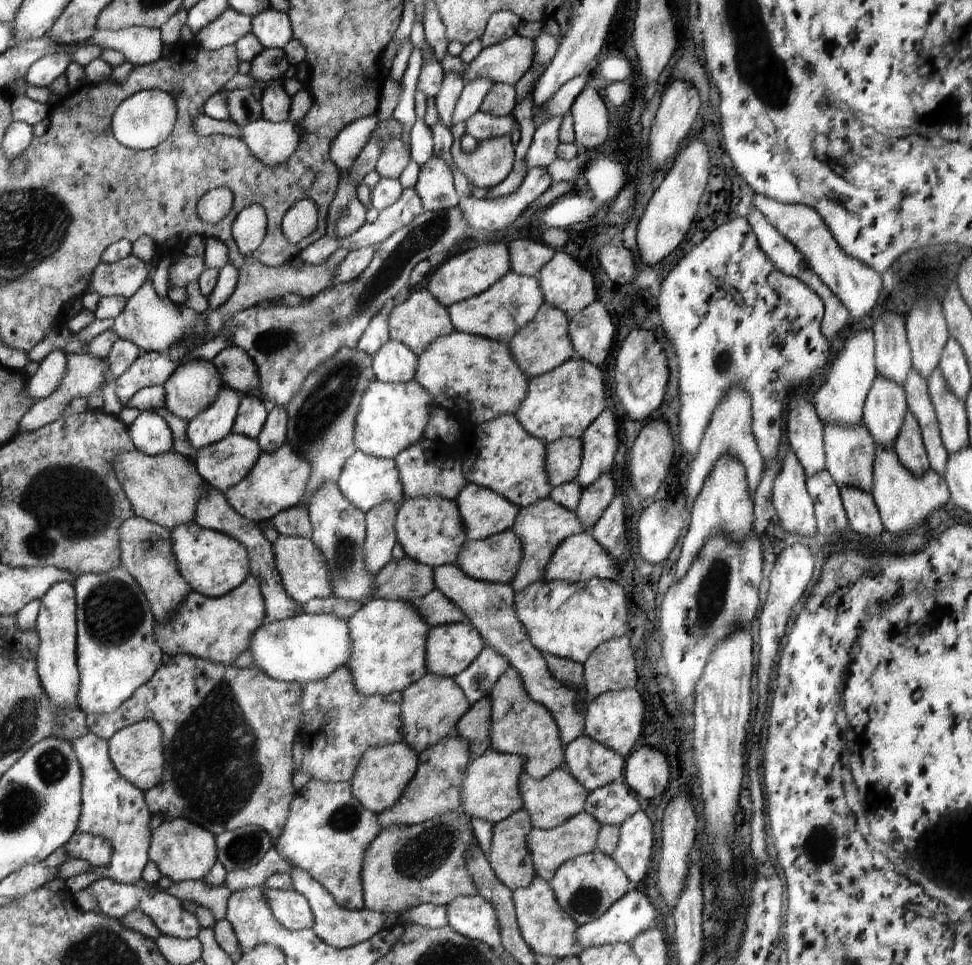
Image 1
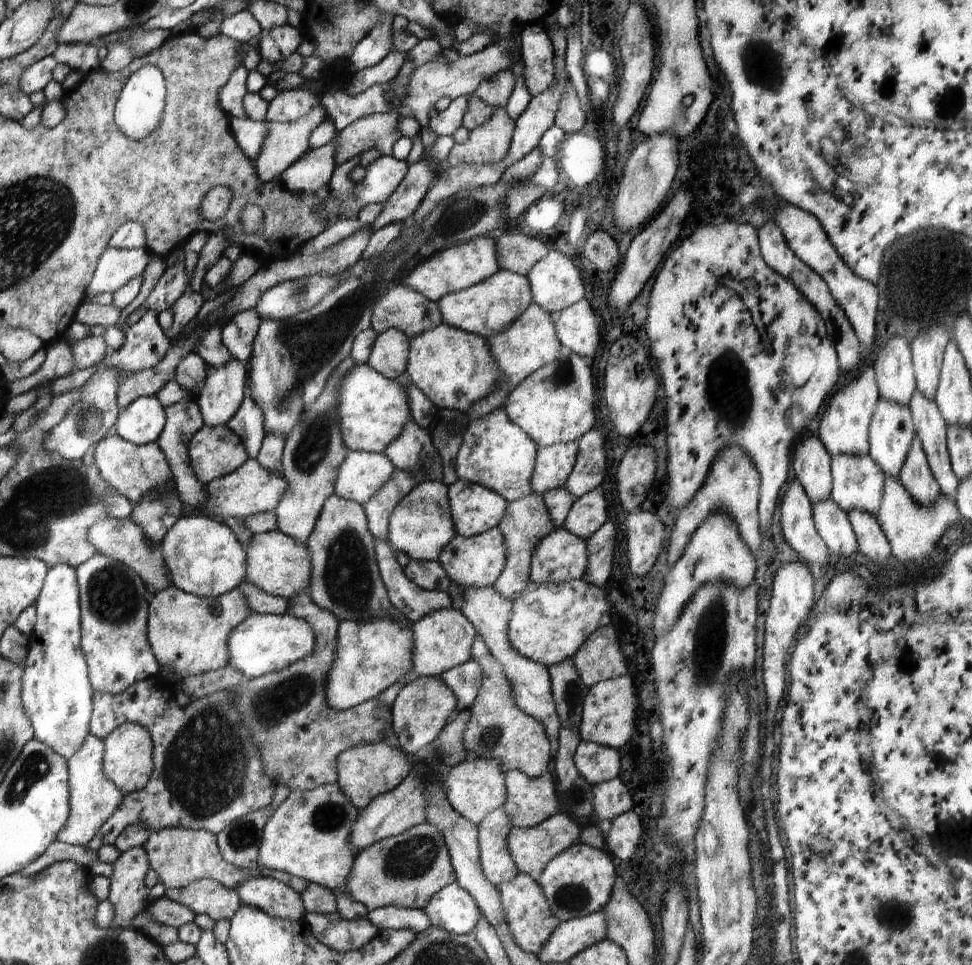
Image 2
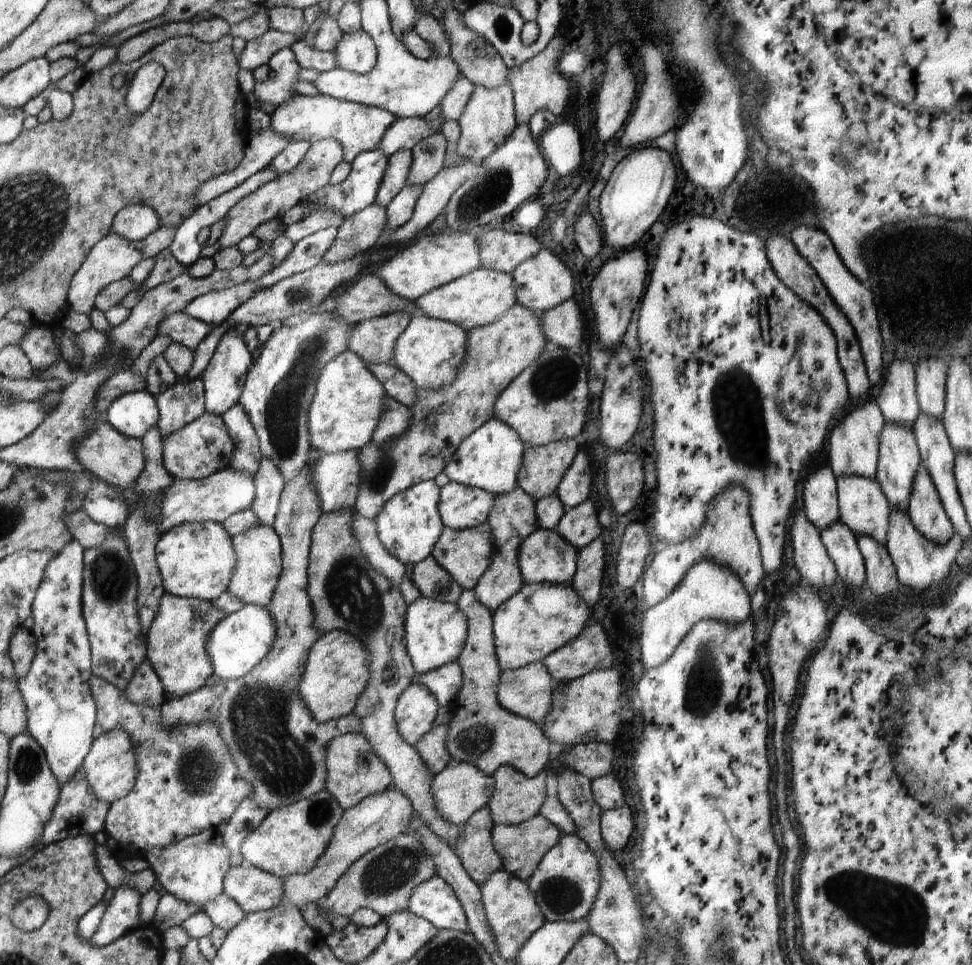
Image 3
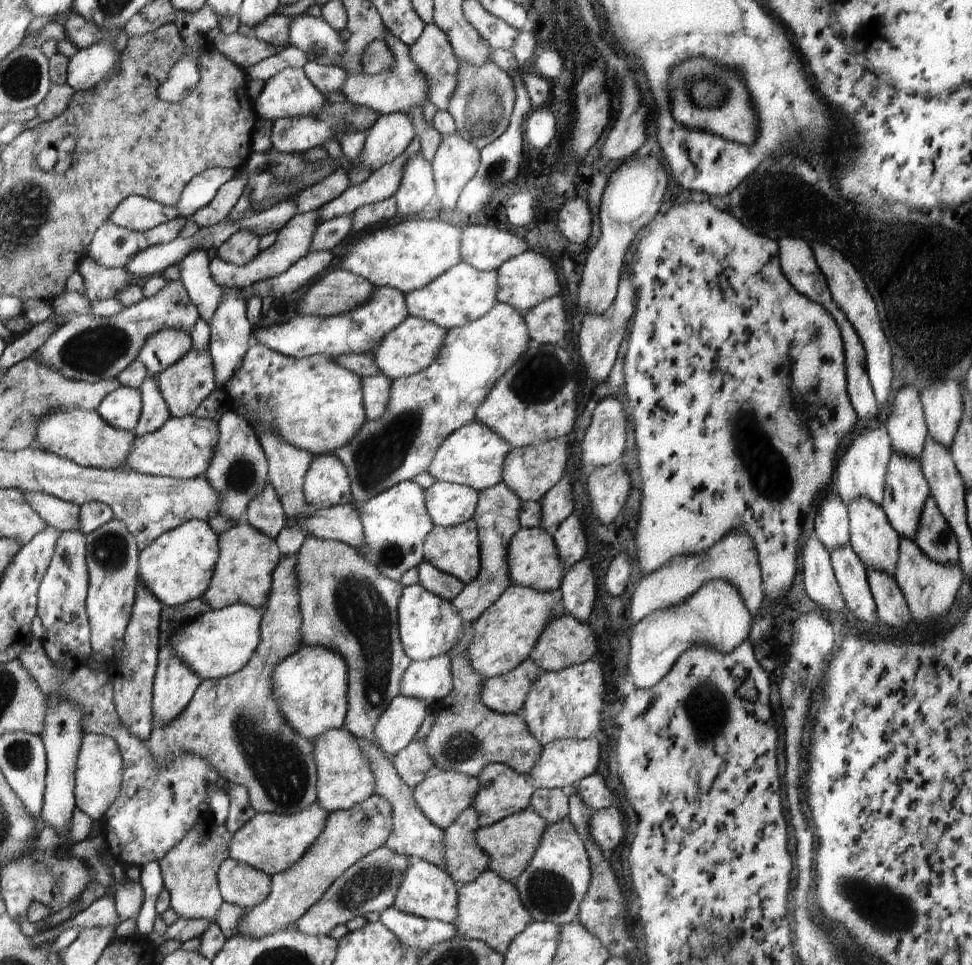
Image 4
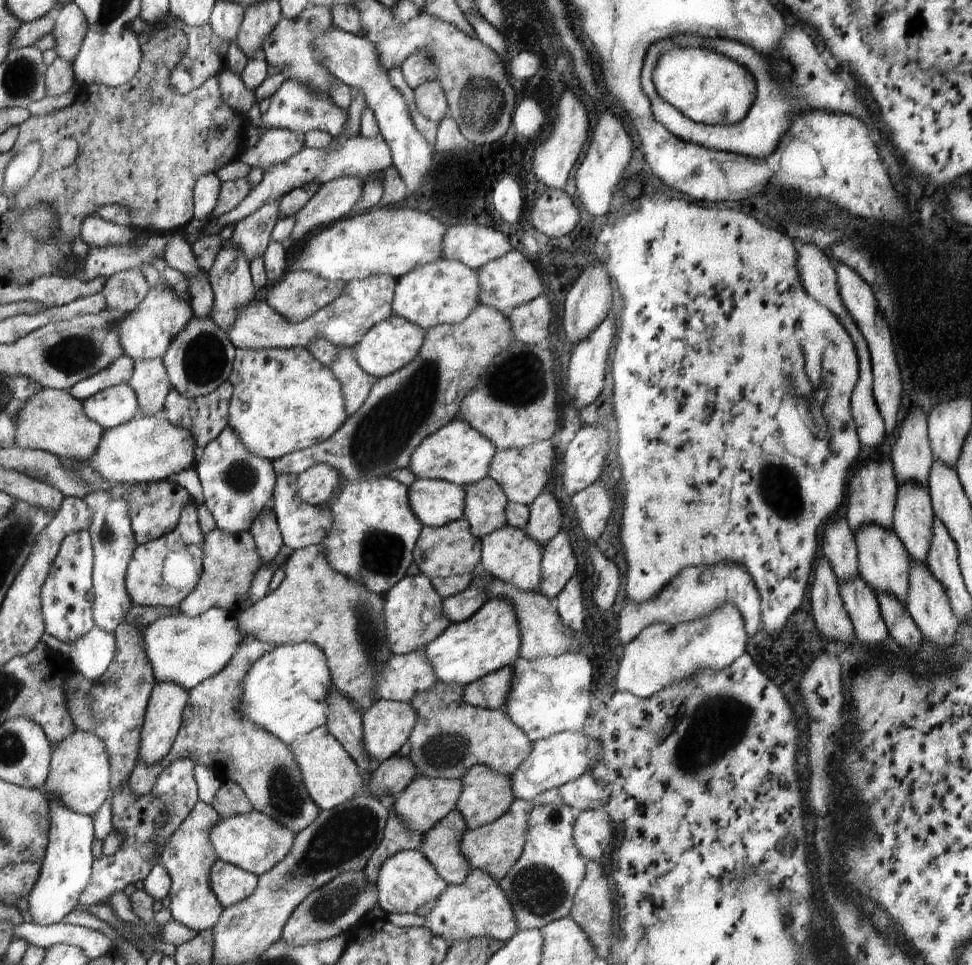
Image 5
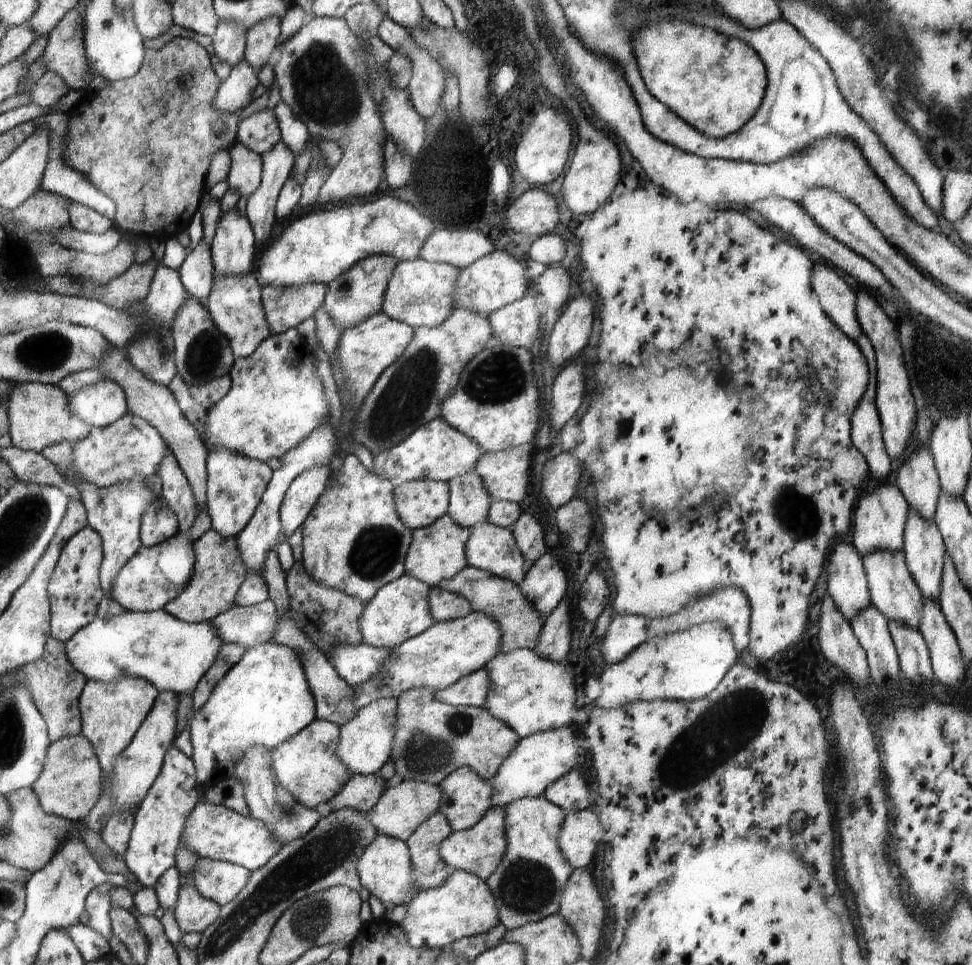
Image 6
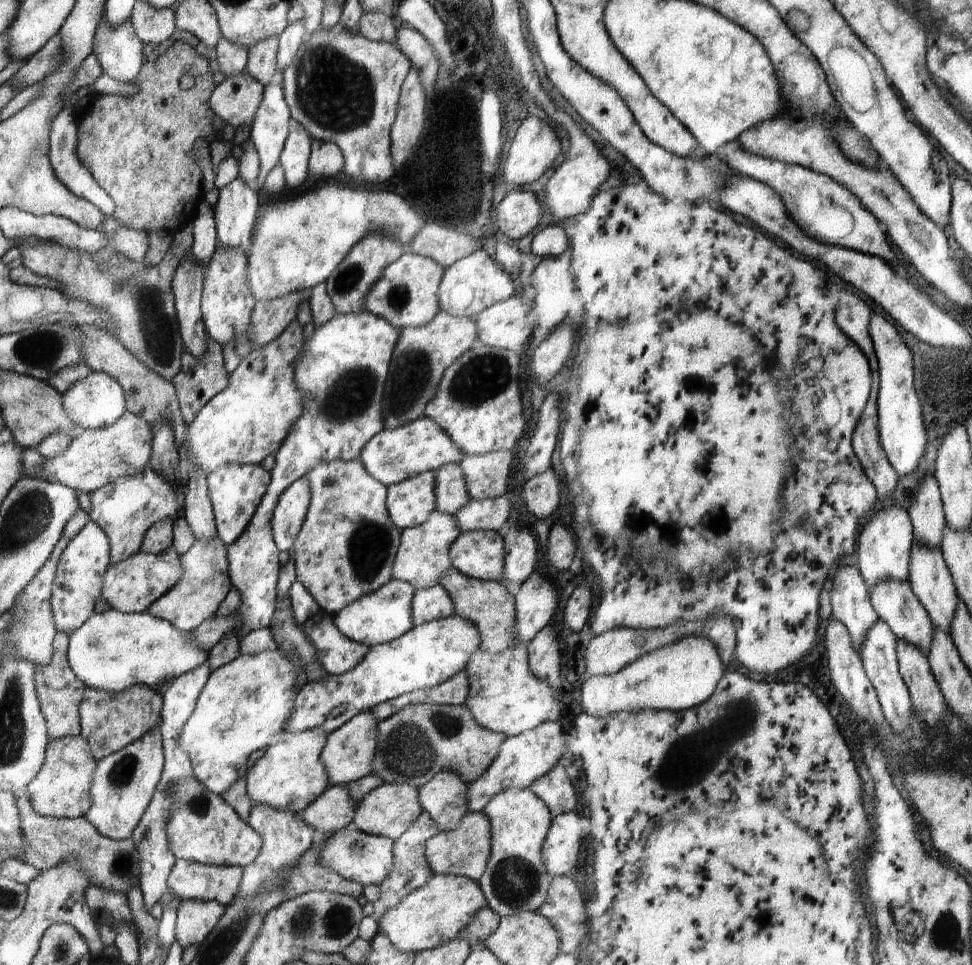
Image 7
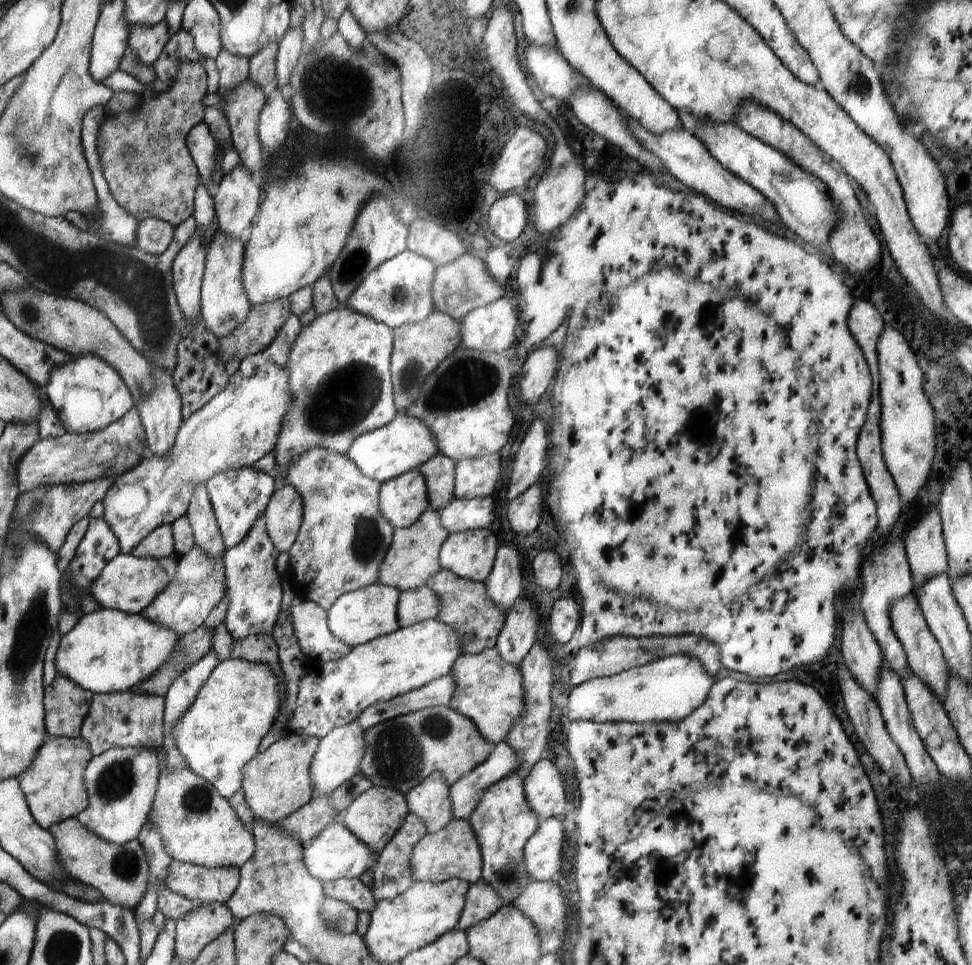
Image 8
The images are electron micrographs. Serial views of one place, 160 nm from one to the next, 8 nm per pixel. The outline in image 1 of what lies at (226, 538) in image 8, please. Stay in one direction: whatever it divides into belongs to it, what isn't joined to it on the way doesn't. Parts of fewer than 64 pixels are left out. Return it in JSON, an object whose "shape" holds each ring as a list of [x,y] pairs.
{"shape":[[[244,394],[239,402],[239,414],[235,420],[234,433],[258,438],[263,431],[264,423],[267,422],[266,408],[264,403],[252,394]]]}

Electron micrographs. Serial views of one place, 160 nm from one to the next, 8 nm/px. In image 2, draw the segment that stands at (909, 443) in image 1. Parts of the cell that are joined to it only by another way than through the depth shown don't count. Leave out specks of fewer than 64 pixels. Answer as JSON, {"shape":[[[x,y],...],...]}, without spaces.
{"shape":[[[915,435],[900,470],[900,484],[920,506],[932,504],[940,496],[940,488],[930,471],[920,438]]]}

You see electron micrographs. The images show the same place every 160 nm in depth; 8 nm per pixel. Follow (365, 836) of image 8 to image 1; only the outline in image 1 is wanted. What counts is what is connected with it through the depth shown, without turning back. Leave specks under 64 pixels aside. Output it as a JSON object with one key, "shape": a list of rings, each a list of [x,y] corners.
{"shape":[[[488,749],[482,756],[474,758],[472,764],[465,771],[461,811],[472,817],[482,817],[484,820],[500,823],[508,819],[516,811],[524,809],[524,800],[521,796],[520,778],[524,774],[526,758],[510,753],[501,753]]]}

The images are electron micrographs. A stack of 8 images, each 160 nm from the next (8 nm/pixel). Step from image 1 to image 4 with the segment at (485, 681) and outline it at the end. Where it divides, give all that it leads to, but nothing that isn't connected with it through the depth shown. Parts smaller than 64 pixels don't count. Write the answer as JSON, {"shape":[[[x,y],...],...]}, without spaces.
{"shape":[[[448,654],[413,662],[401,680],[401,694],[428,704],[442,702],[454,688],[453,665]]]}

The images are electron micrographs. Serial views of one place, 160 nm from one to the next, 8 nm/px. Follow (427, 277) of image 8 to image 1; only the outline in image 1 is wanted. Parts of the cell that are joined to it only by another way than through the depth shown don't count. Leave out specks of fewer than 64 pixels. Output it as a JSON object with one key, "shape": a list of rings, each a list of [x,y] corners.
{"shape":[[[511,270],[487,291],[450,305],[448,310],[456,331],[508,343],[535,318],[544,302],[538,277],[527,277]]]}

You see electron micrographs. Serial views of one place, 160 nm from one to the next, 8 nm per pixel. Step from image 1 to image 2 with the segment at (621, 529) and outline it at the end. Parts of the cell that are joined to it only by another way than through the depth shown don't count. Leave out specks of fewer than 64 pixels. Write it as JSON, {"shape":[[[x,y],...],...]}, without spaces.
{"shape":[[[608,520],[595,535],[587,541],[588,567],[584,579],[596,588],[604,587],[612,571],[612,562],[616,546],[616,528]]]}

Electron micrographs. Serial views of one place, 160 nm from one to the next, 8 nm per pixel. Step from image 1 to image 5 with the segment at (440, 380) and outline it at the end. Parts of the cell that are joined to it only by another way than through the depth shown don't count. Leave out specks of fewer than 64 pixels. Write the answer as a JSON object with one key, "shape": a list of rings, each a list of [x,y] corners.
{"shape":[[[389,317],[376,324],[376,327],[370,328],[358,340],[358,344],[353,347],[356,362],[366,374],[376,379],[392,375],[414,360],[414,356],[423,347],[424,334],[426,331],[411,321],[400,317]]]}

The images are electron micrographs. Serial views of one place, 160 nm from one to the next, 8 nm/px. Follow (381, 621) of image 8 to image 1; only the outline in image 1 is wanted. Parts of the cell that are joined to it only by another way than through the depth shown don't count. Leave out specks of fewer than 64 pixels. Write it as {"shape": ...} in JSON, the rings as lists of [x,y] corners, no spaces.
{"shape":[[[448,623],[429,628],[428,670],[438,676],[460,675],[482,654],[484,636],[470,623]]]}

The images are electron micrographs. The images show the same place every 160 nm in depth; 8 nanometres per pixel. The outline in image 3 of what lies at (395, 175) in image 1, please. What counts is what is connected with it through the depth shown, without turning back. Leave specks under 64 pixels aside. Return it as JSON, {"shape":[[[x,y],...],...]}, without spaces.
{"shape":[[[320,139],[313,142],[309,151],[304,154],[296,168],[261,186],[226,213],[226,216],[223,218],[224,229],[217,240],[219,250],[236,247],[243,238],[252,235],[253,230],[257,226],[268,222],[270,219],[281,218],[284,212],[290,210],[301,200],[319,191],[323,186],[328,185],[332,171],[342,161],[343,150],[336,139]]]}

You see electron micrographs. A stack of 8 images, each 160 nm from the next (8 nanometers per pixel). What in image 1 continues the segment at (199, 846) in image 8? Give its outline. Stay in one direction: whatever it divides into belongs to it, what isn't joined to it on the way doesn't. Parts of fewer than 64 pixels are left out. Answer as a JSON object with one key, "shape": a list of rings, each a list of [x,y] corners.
{"shape":[[[311,779],[301,789],[291,807],[291,816],[276,848],[292,865],[306,869],[320,884],[324,885],[335,901],[342,907],[352,910],[365,907],[361,872],[365,850],[378,836],[382,828],[377,813],[368,810],[352,793],[351,781],[331,783]]]}

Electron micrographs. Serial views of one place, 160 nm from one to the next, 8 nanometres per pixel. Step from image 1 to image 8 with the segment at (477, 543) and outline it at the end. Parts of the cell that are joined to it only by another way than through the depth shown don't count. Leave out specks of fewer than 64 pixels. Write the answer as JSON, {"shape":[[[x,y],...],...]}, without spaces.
{"shape":[[[429,507],[407,528],[397,527],[392,536],[391,549],[380,564],[378,583],[403,591],[419,590],[426,587],[428,580],[440,572],[439,553],[449,533],[440,524],[439,512]]]}

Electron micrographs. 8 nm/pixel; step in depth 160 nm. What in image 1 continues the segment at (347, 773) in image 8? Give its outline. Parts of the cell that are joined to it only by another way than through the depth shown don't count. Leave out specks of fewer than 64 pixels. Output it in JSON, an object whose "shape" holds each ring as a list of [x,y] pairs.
{"shape":[[[428,672],[422,679],[406,687],[402,696],[403,742],[420,754],[438,743],[440,738],[448,737],[450,732],[455,733],[459,720],[470,708],[469,700],[459,684],[452,677],[438,676],[436,673]]]}

